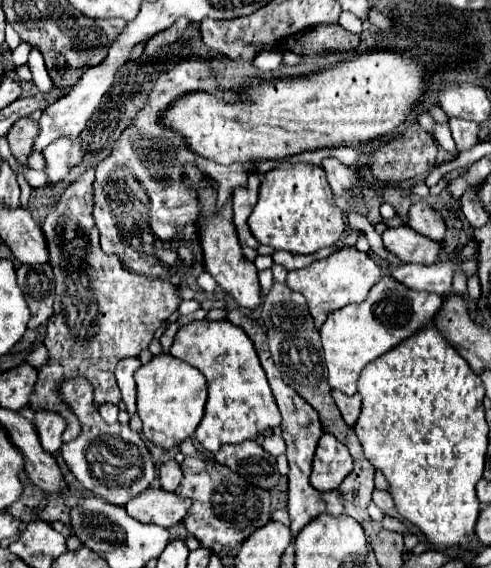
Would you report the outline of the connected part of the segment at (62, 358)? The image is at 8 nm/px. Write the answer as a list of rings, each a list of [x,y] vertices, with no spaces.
[[[90,167],[78,181],[66,187],[58,207],[44,219],[42,231],[48,239],[50,265],[56,277],[54,315],[46,327],[44,345],[50,361],[38,369],[38,381],[30,395],[32,409],[58,411],[68,427],[62,441],[68,443],[82,431],[76,413],[60,397],[60,383],[66,379],[86,377],[94,387],[94,407],[104,403],[118,405],[122,401],[114,379],[118,359],[138,355],[148,349],[154,331],[168,319],[182,303],[178,287],[164,279],[148,279],[130,273],[116,255],[106,255],[100,249],[100,233],[92,217],[94,209],[94,167]]]

